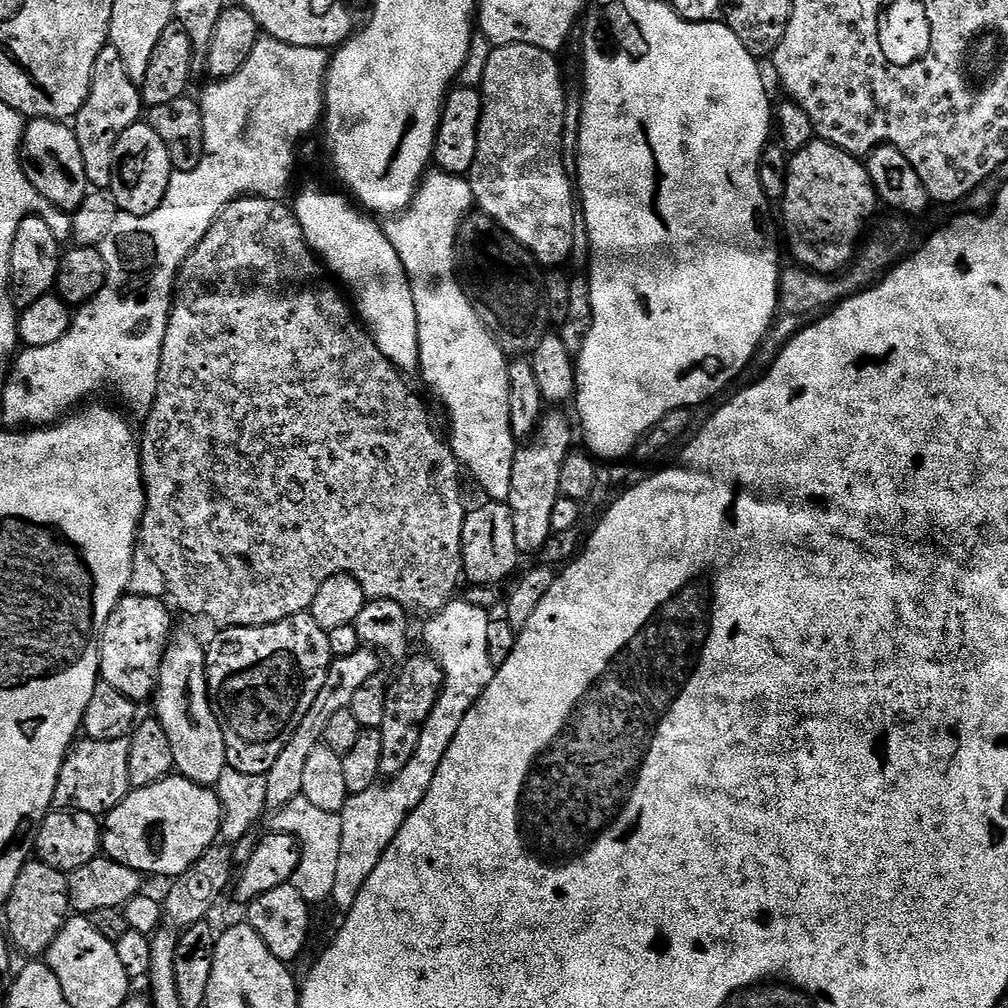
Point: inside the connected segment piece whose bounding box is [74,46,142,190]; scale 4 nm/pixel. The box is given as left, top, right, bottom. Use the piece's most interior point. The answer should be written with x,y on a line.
113,105

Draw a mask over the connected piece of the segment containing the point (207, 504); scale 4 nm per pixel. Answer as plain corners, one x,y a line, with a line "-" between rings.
239,196
236,200
230,201
217,220
207,230
206,236
202,238
197,248
186,258
184,265
176,276
175,299
172,301
172,311
168,313
168,325
166,326
166,338
162,342
162,362
160,363
160,373
158,374
158,394
149,410
144,432
139,437
140,446
140,473
144,479
144,518
140,522
139,543
154,558
154,566
158,566
162,578
166,578
168,587
167,595
172,596
171,603
181,608
184,612
189,612
192,616
205,616
208,620
213,620
217,629
226,628
257,628
266,626
274,622
282,622
299,612
308,612
317,596
318,590
322,587
322,582
334,574
350,574
362,586
365,597
368,600
389,600
398,602
409,613
424,612
423,614
435,614
441,612
449,602
457,595
456,587
464,576
464,559
460,551
462,550
462,530
464,529
464,518
466,507
464,500
460,497
460,476
462,469
460,461
452,453
451,443
444,440
436,433
436,428
432,425
432,416
428,413
426,405
420,401
420,396
407,384
405,373
394,367
390,358
378,350
378,346
368,335
363,324
354,315
349,301
344,301
345,293
330,279
325,265
321,263
315,252
306,242
302,234
302,226
298,226
295,211
287,203
278,201
268,201
266,198
258,196

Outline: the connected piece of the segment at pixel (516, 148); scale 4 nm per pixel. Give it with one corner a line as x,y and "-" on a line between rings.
511,44
501,48
493,47
488,53
484,81
479,86
480,97
484,100
482,118
478,126
478,154
474,154
474,166
466,177
472,186
472,198
475,207
492,221
510,238
514,238
530,255
536,259
537,265
564,266
569,263
572,243
578,234
578,200
574,195
574,180
570,175
570,168
564,165
564,119
568,116
568,96
564,93
564,76
560,73
560,64
553,53
542,50
538,46
529,44

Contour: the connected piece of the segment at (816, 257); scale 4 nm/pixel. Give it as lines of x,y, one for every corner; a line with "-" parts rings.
814,138
802,150
791,153
782,207
788,244
792,247
793,258
796,259
793,261
807,268
809,272
836,274
853,259
858,248
856,239
859,238
864,223
871,218
872,211
878,208
878,197
867,167
857,157
830,142

